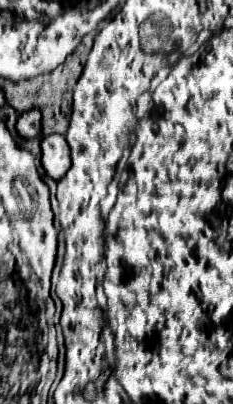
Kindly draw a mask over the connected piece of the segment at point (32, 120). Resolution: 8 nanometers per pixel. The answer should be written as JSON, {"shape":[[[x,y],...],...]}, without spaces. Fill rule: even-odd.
{"shape":[[[37,108],[23,112],[17,120],[17,132],[23,138],[37,138],[41,134],[41,112]]]}

